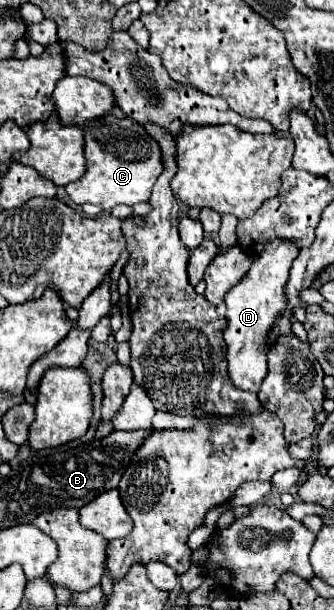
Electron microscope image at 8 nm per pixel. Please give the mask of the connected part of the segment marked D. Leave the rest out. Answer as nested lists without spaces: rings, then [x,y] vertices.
[[[274,239],[266,249],[252,261],[248,273],[226,293],[228,305],[228,327],[224,331],[224,341],[228,345],[228,371],[236,387],[244,391],[258,393],[262,379],[266,377],[266,355],[270,351],[268,331],[276,323],[280,311],[286,307],[284,285],[288,281],[288,271],[292,261],[298,257],[298,247],[286,239]]]

